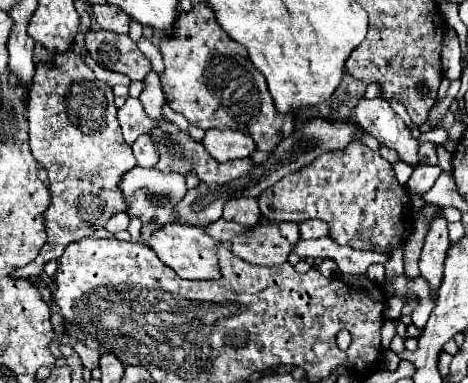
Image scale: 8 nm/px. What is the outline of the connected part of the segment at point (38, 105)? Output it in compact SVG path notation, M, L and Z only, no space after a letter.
M72 50L56 54L52 66L36 66L30 86L28 122L30 150L40 166L48 170L52 204L46 210L46 244L30 264L16 270L16 274L24 278L38 276L44 262L58 260L72 240L92 236L92 224L100 230L108 218L124 212L126 200L118 190L118 182L124 172L136 166L132 148L120 132L112 88L96 80L94 72Z

